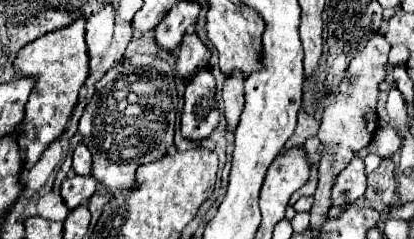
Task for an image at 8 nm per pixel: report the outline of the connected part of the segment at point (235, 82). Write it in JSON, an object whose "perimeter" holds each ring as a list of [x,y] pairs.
{"perimeter":[[[233,71],[233,75],[227,77],[225,85],[223,85],[225,119],[227,119],[227,131],[231,131],[231,133],[235,131],[241,109],[243,109],[243,81],[245,81],[245,77],[239,71]]]}

